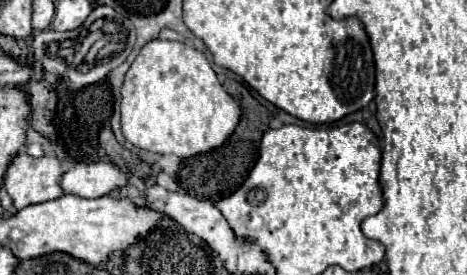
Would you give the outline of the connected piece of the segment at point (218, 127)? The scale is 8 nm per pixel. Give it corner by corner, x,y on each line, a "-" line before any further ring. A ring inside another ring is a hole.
162,39
146,43
138,53
138,57
134,59
134,63
130,65
120,93
122,93
122,105
120,105
122,135
132,145
160,155
172,153
176,157
188,157
216,149
234,133
234,127
240,121
238,103
224,91
206,55
188,43
162,41

